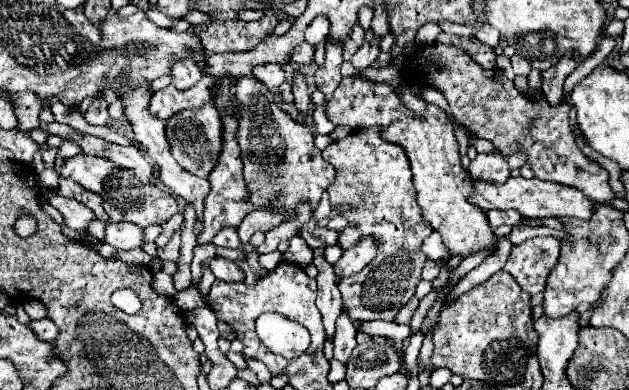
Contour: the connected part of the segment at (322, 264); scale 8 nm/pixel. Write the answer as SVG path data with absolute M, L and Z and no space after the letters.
M317 256L313 260L313 264L319 270L319 276L317 276L317 288L319 288L317 308L319 308L321 316L323 316L325 338L327 340L333 340L333 336L335 336L335 320L343 312L341 292L337 288L337 278L333 274L333 266L323 256Z

